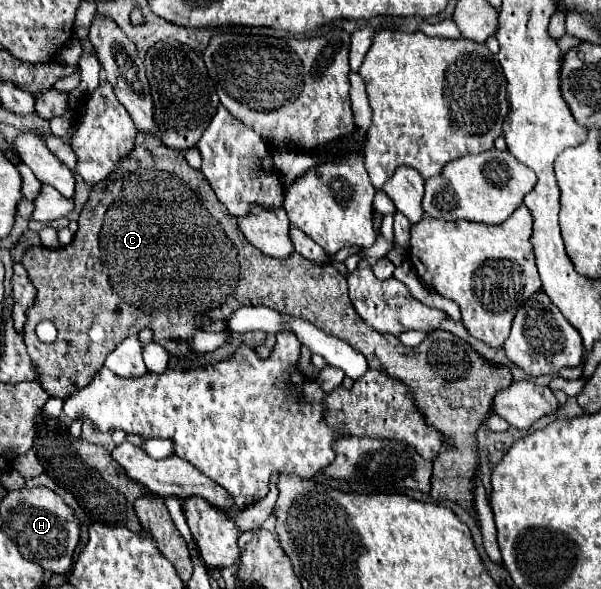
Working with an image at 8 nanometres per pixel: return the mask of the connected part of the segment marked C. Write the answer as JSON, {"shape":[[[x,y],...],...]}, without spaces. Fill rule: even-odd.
{"shape":[[[139,132],[135,148],[127,158],[123,158],[121,166],[115,168],[107,180],[93,186],[89,200],[81,210],[79,230],[73,242],[69,246],[48,249],[45,246],[31,248],[21,262],[29,272],[29,280],[37,288],[35,306],[27,312],[27,332],[23,332],[23,340],[27,344],[37,382],[45,392],[49,392],[49,396],[65,398],[91,384],[95,374],[101,370],[105,356],[127,336],[139,334],[143,328],[153,332],[153,342],[161,344],[169,358],[189,358],[197,356],[197,352],[187,344],[195,332],[201,332],[205,326],[219,320],[227,322],[241,306],[267,306],[281,314],[299,316],[319,326],[325,334],[345,340],[367,358],[373,370],[405,382],[427,422],[455,442],[453,450],[443,448],[433,460],[431,498],[451,500],[471,510],[471,478],[479,468],[475,430],[487,416],[493,396],[513,382],[511,370],[505,364],[489,362],[479,352],[469,348],[467,342],[447,330],[435,330],[427,334],[417,348],[405,348],[399,338],[369,328],[349,300],[347,280],[343,274],[339,274],[331,264],[311,264],[311,260],[303,260],[297,252],[283,260],[263,256],[263,252],[245,240],[237,228],[237,218],[231,216],[223,204],[219,204],[219,198],[207,180],[203,180],[203,174],[191,168],[181,152],[167,148],[159,136]],[[43,320],[51,320],[57,326],[59,334],[53,344],[41,344],[35,334],[35,326]]]}

